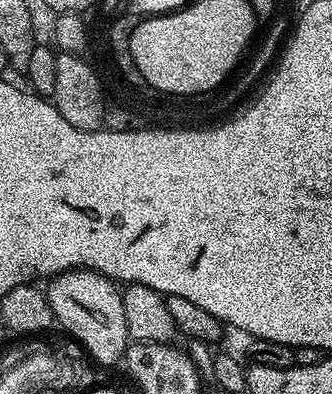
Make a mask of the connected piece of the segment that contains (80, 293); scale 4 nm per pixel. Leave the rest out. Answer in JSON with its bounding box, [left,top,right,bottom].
[46,270,130,366]

